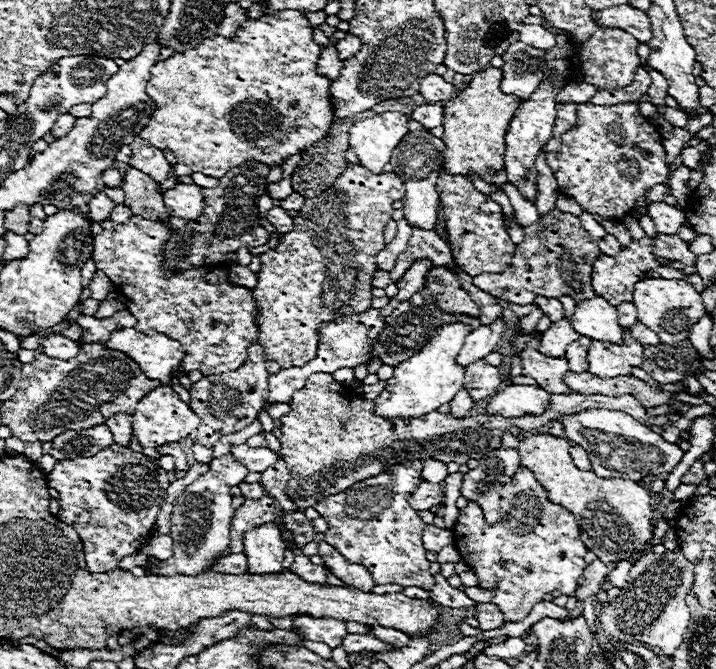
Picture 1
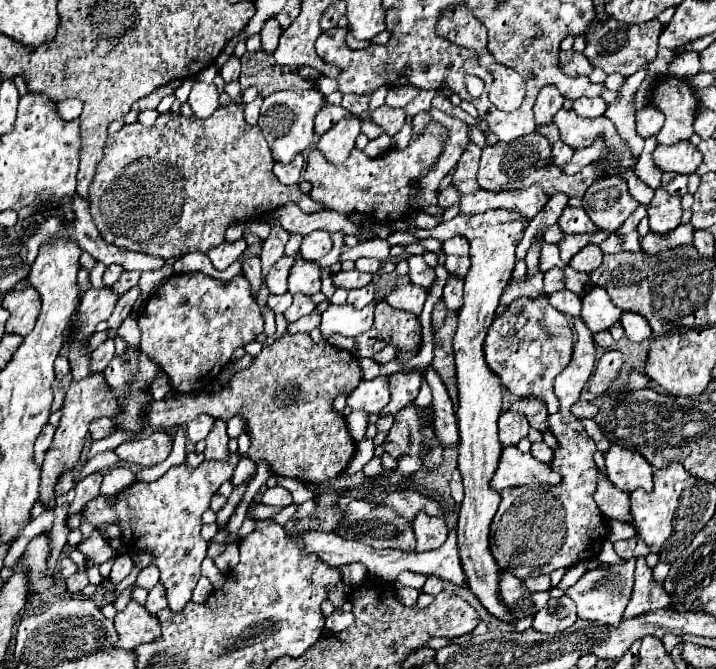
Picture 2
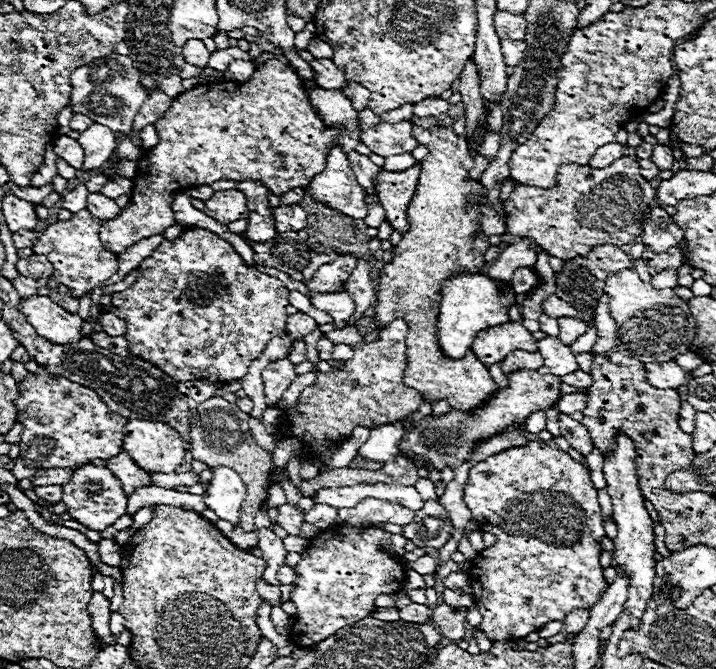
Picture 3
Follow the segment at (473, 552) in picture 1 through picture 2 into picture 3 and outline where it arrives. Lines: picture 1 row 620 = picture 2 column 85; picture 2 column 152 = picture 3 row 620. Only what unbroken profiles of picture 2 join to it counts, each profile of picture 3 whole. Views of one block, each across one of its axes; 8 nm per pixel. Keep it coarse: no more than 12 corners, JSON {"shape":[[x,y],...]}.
{"shape":[[544,442],[468,472],[470,568],[510,642],[606,590],[588,468]]}

